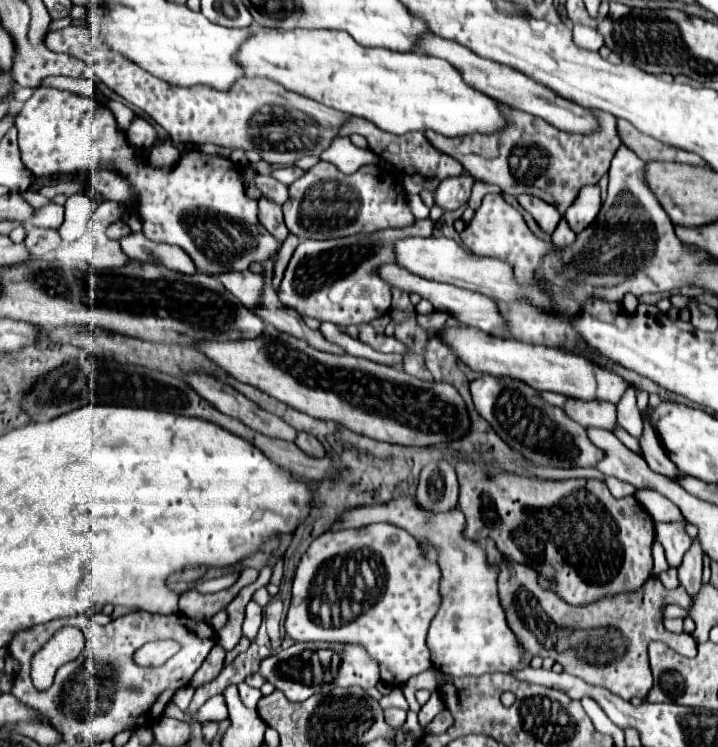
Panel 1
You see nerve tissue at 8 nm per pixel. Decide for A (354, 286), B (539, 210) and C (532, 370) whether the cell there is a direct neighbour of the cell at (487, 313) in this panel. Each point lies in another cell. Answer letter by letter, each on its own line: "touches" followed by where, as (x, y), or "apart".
A: touches (382, 276)
B: apart
C: touches (485, 331)

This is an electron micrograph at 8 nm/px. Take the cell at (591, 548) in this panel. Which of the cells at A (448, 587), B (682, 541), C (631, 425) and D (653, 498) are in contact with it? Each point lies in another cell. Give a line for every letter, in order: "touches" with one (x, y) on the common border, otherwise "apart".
A: touches (463, 528)
B: touches (654, 531)
C: apart
D: touches (644, 508)

